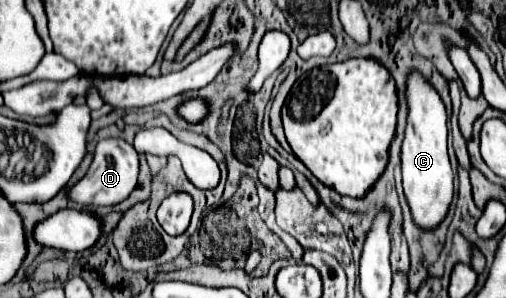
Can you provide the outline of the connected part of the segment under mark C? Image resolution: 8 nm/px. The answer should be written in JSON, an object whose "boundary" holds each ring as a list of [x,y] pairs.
{"boundary":[[[411,70],[407,76],[407,128],[401,146],[401,166],[403,166],[403,188],[407,202],[411,206],[411,214],[417,226],[421,228],[435,228],[447,214],[451,198],[453,198],[453,170],[447,154],[447,112],[445,104],[439,98],[437,90],[427,82],[427,78],[419,70]]]}

